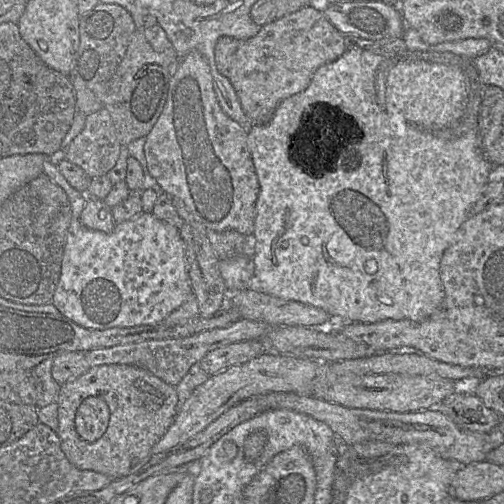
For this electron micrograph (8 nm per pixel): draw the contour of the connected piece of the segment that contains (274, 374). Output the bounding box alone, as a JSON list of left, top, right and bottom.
[152,353,454,456]

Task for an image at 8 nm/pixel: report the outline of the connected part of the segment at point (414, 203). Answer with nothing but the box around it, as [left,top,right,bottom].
[247,48,493,323]

